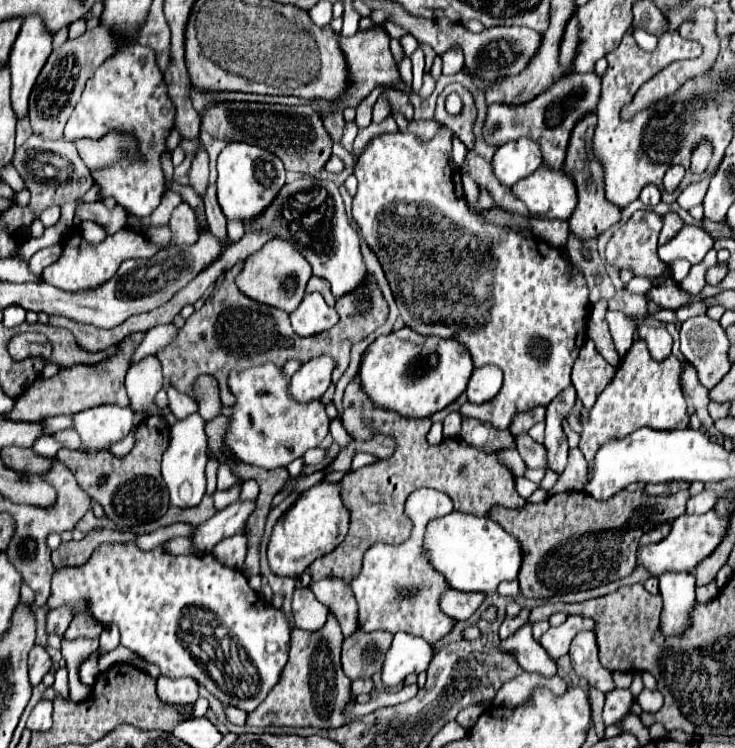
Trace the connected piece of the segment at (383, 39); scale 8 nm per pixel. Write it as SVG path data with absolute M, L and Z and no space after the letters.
M375 24L369 30L359 30L355 36L341 40L343 54L347 54L347 62L349 62L349 70L351 70L353 78L351 78L351 90L347 90L347 98L341 98L339 102L335 102L339 108L345 108L345 106L355 108L359 104L359 100L363 100L375 86L385 84L385 82L393 84L393 82L401 80L401 76L397 72L397 64L389 50L389 42L391 42L391 36L383 28L383 24Z

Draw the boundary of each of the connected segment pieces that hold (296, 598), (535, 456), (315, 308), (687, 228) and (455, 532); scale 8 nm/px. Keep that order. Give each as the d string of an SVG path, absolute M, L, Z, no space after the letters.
M309 586L293 590L291 610L295 626L303 630L319 630L319 626L327 620L327 608L315 598Z
M521 434L515 440L517 440L517 450L525 460L527 468L543 468L543 470L547 468L547 450L543 444L535 442L529 434Z
M319 292L307 294L299 304L299 308L291 312L291 324L299 336L311 336L329 330L331 326L335 326L337 320L339 316L335 308L327 306L327 302Z
M683 224L681 234L671 238L671 242L659 246L659 258L671 262L677 258L687 258L691 264L703 260L705 252L713 246L713 238L697 224Z
M451 512L435 518L427 526L425 548L431 564L443 572L449 586L461 592L497 592L501 582L517 580L523 564L523 546L499 522L471 514Z

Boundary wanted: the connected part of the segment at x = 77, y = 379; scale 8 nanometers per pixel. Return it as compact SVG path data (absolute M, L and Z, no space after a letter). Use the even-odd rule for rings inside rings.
M145 332L129 334L125 340L119 342L115 354L103 358L97 364L75 364L75 366L59 370L51 378L35 380L35 384L31 384L27 388L27 392L17 396L17 404L15 404L13 412L9 412L7 418L23 420L23 422L39 422L47 416L77 414L79 410L87 410L91 406L99 406L99 404L107 404L107 402L117 404L117 406L129 406L129 398L125 394L124 378L132 355L143 338L145 338Z

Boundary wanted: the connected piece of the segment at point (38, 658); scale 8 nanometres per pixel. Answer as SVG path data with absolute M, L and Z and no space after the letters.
M35 644L29 652L29 678L31 678L31 684L37 686L41 682L41 678L51 670L53 662L51 662L51 656L47 654L47 650L39 644Z

